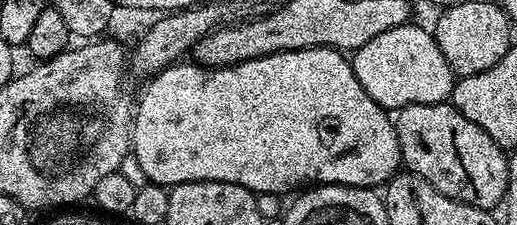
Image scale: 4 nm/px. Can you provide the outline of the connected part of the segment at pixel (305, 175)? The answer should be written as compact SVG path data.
M332 47L279 51L273 55L259 55L257 59L247 59L229 67L202 67L195 61L184 62L186 61L177 61L171 67L151 76L147 80L148 88L138 95L138 102L134 107L130 153L138 161L138 165L142 165L142 173L147 182L159 183L171 189L177 183L193 183L205 179L242 185L256 195L270 193L283 196L284 191L295 192L303 188L304 182L308 182L308 185L380 189L401 170L400 146L393 116L385 108L380 107L378 101L374 101L374 97L366 93L366 89L362 89L362 84L356 80L349 56L343 51L335 51Z

